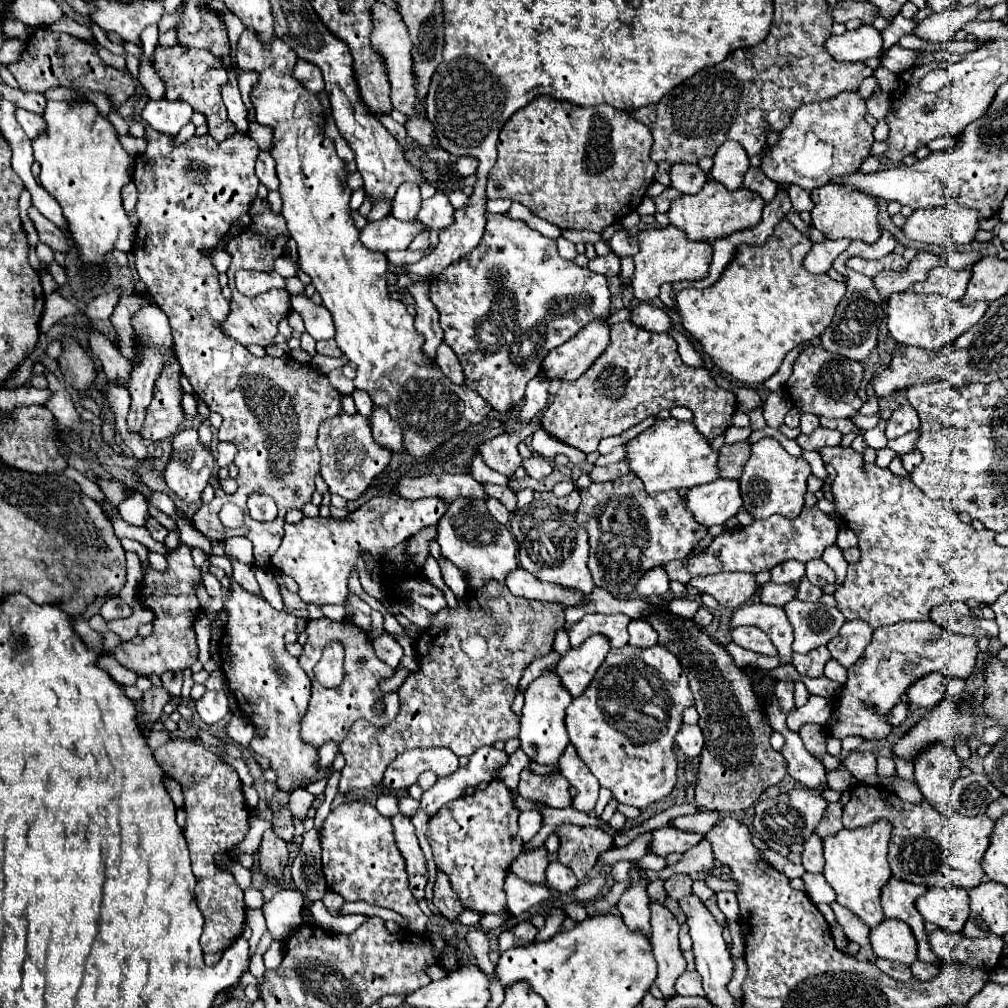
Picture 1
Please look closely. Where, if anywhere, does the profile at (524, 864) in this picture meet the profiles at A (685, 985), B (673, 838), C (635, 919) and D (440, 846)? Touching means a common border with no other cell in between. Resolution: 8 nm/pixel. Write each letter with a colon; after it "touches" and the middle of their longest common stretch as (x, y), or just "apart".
A: apart
B: apart
C: apart
D: touches (513, 860)

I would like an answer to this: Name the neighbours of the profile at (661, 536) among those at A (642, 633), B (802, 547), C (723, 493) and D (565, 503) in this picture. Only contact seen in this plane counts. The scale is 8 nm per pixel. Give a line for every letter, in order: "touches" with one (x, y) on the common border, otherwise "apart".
A: apart
B: touches (682, 559)
C: touches (692, 515)
D: touches (580, 501)

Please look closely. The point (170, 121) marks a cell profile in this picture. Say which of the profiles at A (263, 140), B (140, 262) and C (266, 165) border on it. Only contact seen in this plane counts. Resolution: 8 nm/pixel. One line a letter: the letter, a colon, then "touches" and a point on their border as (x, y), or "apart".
A: apart
B: touches (158, 131)
C: apart

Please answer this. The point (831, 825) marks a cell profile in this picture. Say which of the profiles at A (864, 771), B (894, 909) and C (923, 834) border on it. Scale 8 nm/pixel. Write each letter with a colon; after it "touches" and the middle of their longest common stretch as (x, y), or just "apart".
A: apart
B: apart
C: touches (841, 818)

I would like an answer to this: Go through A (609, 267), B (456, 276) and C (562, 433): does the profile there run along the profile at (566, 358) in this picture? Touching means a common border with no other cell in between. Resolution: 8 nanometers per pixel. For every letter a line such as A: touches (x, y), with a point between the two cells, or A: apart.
A: apart
B: touches (566, 341)
C: touches (593, 362)

